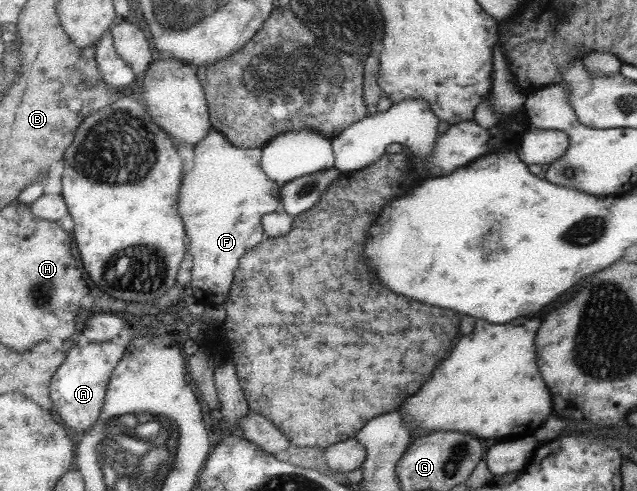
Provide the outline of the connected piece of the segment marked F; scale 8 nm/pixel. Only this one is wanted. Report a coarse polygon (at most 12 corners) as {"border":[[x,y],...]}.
{"border":[[213,127],[177,212],[196,304],[228,297],[281,185]]}

